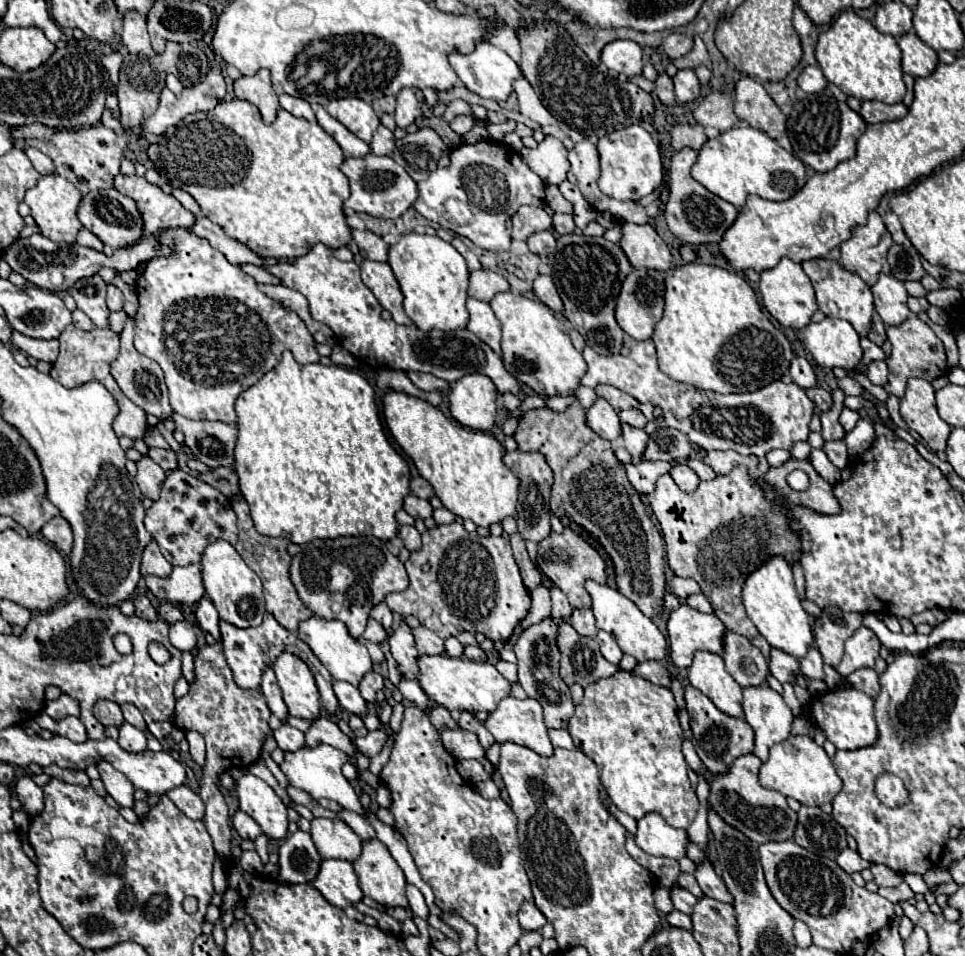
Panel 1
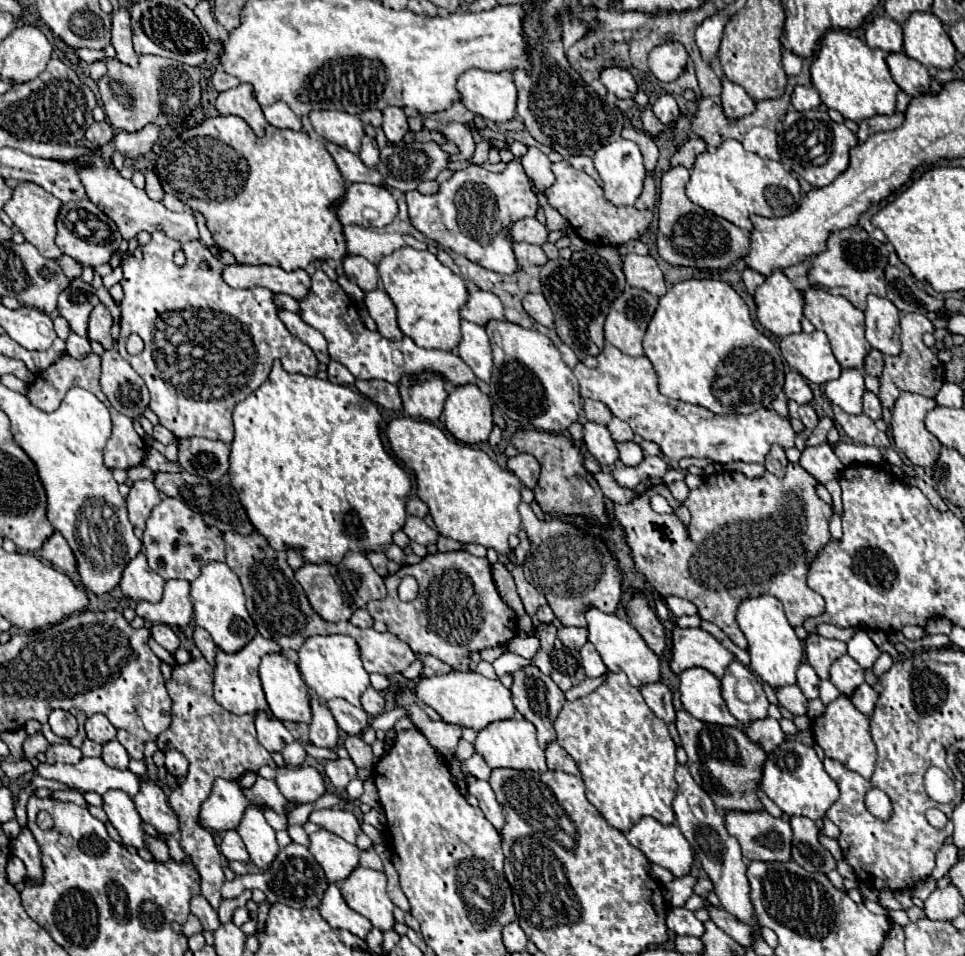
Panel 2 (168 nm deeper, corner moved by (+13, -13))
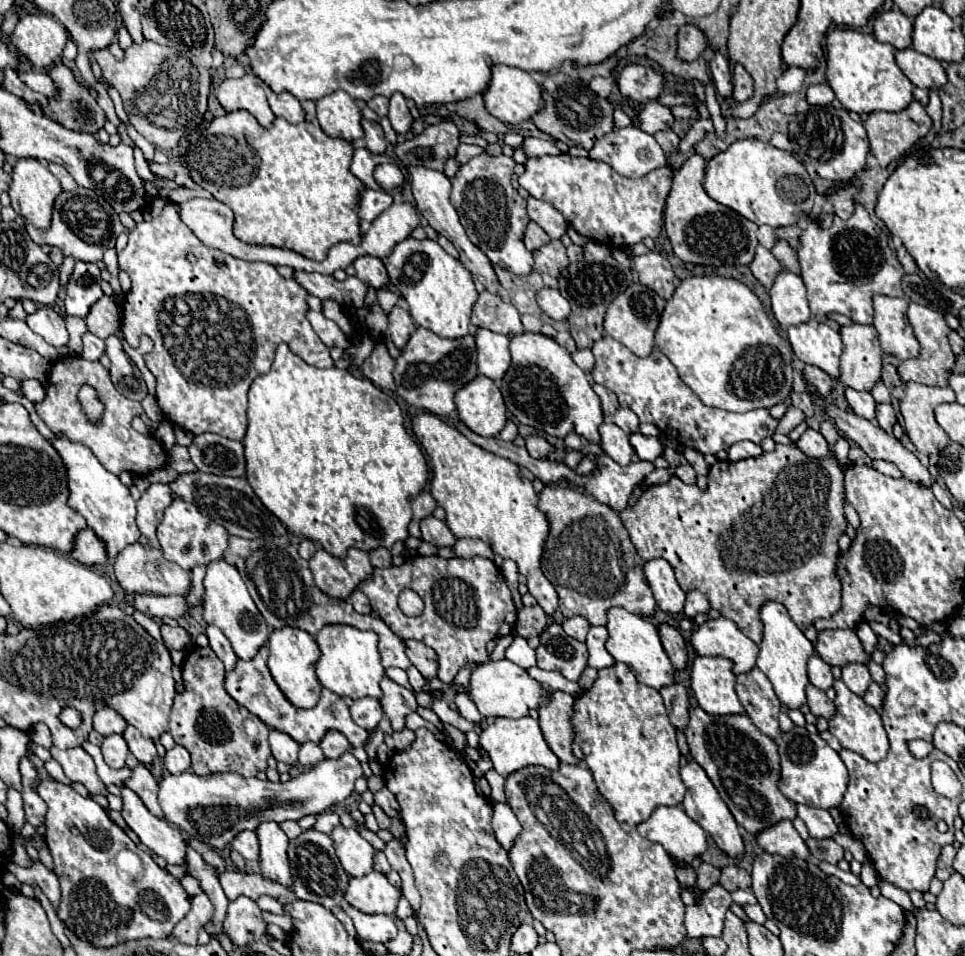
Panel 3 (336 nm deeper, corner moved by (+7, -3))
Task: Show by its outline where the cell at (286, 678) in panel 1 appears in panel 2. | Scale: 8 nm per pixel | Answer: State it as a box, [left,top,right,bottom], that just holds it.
[259,654,311,724]

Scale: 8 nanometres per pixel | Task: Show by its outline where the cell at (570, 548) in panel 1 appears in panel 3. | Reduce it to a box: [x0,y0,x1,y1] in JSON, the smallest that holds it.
[539,486,657,626]

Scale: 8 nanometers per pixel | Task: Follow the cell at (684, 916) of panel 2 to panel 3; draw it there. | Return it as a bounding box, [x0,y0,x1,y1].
[685,886,731,938]

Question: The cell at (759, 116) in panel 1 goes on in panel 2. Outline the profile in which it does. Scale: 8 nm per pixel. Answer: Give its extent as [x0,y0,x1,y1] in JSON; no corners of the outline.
[721,80,755,120]

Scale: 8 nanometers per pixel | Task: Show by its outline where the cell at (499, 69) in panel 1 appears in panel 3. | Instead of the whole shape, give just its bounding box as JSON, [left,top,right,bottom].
[483,66,543,124]

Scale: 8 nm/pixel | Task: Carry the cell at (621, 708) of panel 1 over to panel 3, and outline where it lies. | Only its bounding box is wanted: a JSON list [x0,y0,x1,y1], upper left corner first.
[573,662,687,826]

